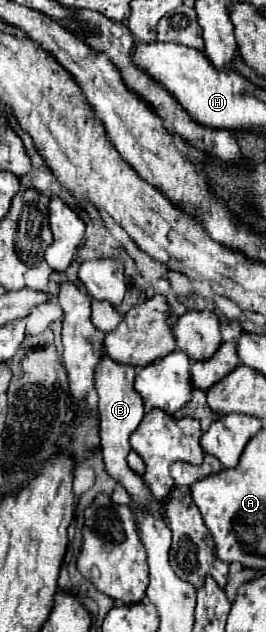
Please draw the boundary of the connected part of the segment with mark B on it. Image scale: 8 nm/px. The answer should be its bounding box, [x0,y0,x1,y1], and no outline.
[94,355,150,499]

